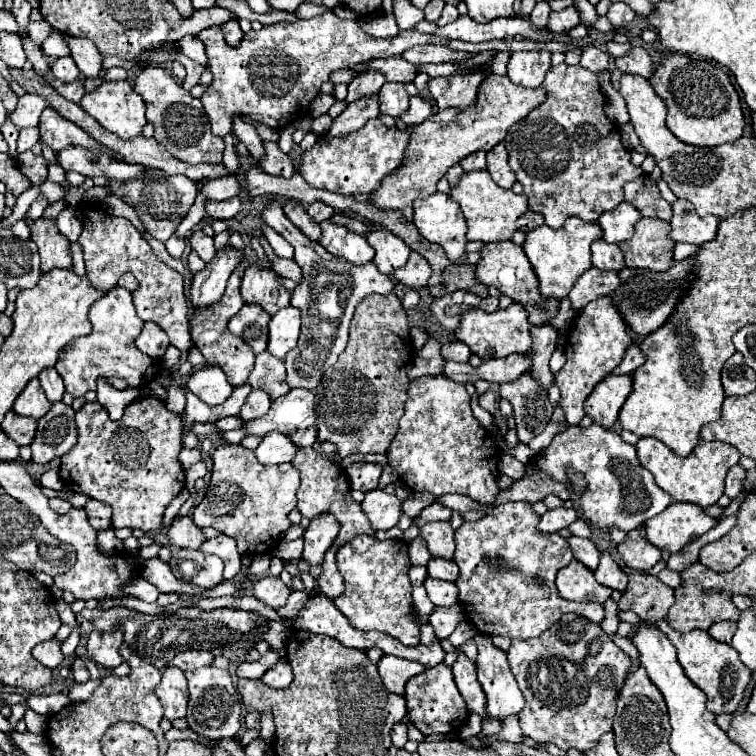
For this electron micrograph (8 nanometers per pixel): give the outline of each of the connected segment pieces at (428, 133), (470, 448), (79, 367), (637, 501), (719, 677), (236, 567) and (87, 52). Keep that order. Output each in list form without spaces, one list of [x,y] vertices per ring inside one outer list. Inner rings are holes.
[[[489,73],[489,77],[485,77],[485,81],[479,85],[479,95],[473,109],[465,109],[461,113],[457,113],[457,109],[445,109],[437,115],[431,115],[427,121],[413,129],[403,165],[393,175],[385,177],[381,187],[371,193],[371,203],[385,209],[397,209],[407,219],[413,219],[413,201],[433,195],[437,181],[447,173],[449,167],[457,165],[461,159],[475,151],[493,149],[505,139],[509,127],[525,119],[535,109],[535,105],[545,101],[545,97],[547,89],[543,85],[537,89],[527,89],[511,83],[507,75],[499,77]]]
[[[441,377],[413,379],[407,391],[405,415],[399,421],[399,433],[387,449],[389,465],[415,491],[429,491],[435,497],[443,494],[469,495],[481,505],[497,499],[497,461],[499,445],[489,431],[473,417],[469,393],[463,383]]]
[[[113,289],[103,299],[99,299],[91,311],[89,319],[93,323],[93,333],[87,337],[79,337],[71,341],[57,359],[57,373],[63,377],[67,393],[73,397],[83,397],[87,391],[97,389],[97,379],[107,379],[117,389],[133,389],[143,387],[153,381],[161,373],[161,363],[153,361],[149,355],[141,353],[135,347],[135,339],[141,333],[143,321],[137,317],[131,291]]]
[[[597,423],[587,429],[569,425],[567,431],[555,435],[551,445],[531,461],[531,467],[545,471],[555,481],[561,481],[565,485],[569,485],[567,467],[581,471],[587,481],[587,491],[581,495],[579,505],[583,517],[599,529],[609,529],[615,525],[629,533],[631,529],[641,527],[647,519],[659,515],[667,509],[667,505],[671,505],[669,493],[661,491],[653,481],[653,475],[639,463],[635,447],[625,443],[615,431],[605,429]]]
[[[665,620],[656,623],[646,622],[660,629],[669,641],[675,645],[677,649],[677,659],[685,671],[685,675],[707,695],[707,709],[713,713],[735,713],[741,699],[743,699],[743,691],[751,681],[751,671],[739,661],[739,653],[727,645],[727,643],[719,643],[715,641],[707,631],[691,631],[691,633],[679,633],[673,631]]]
[[[219,535],[215,539],[207,539],[201,545],[203,553],[213,553],[219,555],[225,563],[225,579],[233,579],[239,575],[241,571],[241,555],[237,553],[237,545],[231,537],[227,535]]]
[[[69,37],[69,39],[67,39],[67,45],[69,45],[69,49],[71,49],[71,57],[75,59],[79,71],[81,71],[87,79],[97,77],[99,71],[101,71],[101,55],[99,55],[99,49],[93,45],[93,41]]]

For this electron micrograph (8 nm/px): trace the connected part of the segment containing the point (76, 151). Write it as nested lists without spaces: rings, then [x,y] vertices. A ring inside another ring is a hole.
[[[71,145],[69,149],[61,149],[61,153],[55,153],[57,161],[63,169],[67,171],[77,171],[85,177],[109,177],[109,179],[119,179],[127,181],[143,173],[143,165],[129,165],[123,161],[111,159],[103,151],[93,151],[85,149],[83,145]]]

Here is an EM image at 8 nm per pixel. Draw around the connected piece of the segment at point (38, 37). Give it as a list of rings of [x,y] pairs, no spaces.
[[[42,20],[40,22],[30,22],[27,26],[27,30],[31,41],[39,47],[39,45],[41,45],[51,34],[53,28],[48,22]]]

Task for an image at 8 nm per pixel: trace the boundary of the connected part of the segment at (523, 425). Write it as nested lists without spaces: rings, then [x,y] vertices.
[[[523,373],[513,383],[503,383],[499,395],[513,405],[517,437],[521,443],[529,443],[551,421],[553,407],[549,395],[533,381],[533,375]]]

